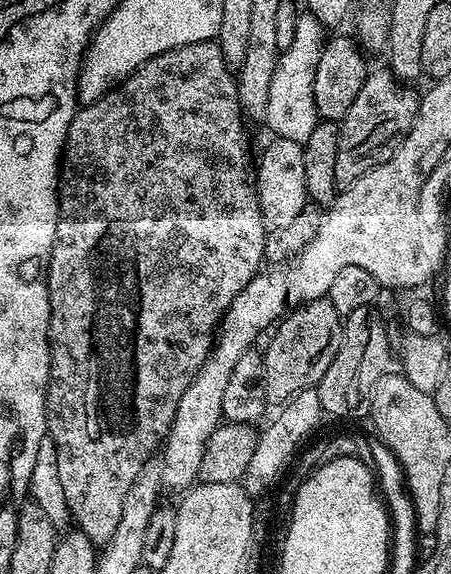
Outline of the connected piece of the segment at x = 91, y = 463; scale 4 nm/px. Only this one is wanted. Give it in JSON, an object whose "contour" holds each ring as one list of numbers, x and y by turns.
{"contour":[[216,40,191,43,190,45,184,45,178,49,172,49,166,53,155,55,147,63,140,65,130,77,120,82,119,87,110,88,109,92,106,93,105,96,100,97,95,103,81,105,76,115,71,119,71,127,67,131,65,151,61,159,59,192,57,195,59,215,57,216,55,243,51,247,49,272,47,274,51,315,49,316,49,386,47,387,47,395,45,396,45,423,47,426,47,436,57,445,57,454,59,455,59,480,63,486,63,496,67,499,67,507,69,508,69,516,72,524,76,526,80,533,87,535,87,539,91,539,91,543,94,547,104,547,111,539,111,535,115,535,115,530,119,527,119,518,123,516,123,498,127,496,127,491,131,491,131,483,135,483,135,479,139,479,139,471,143,471,143,467,146,463,156,454,153,452,155,452,156,449,158,452,159,446,164,442,165,438,169,436,169,428,175,419,175,411,179,407,179,399,183,395,183,391,187,391,187,387,195,379,195,375,201,370,203,363,209,357,209,352,213,349,213,343,217,336,221,318,225,316,225,312,229,310,231,303,235,297,239,295,239,291,243,291,243,287,247,287,247,283,251,283,251,279,257,276,259,270,262,268,267,230,265,228,265,221,261,218,261,208,259,207,259,199,257,198,255,169,251,161,249,165,249,137,245,134,245,124,247,124,247,118,245,114,241,112,239,91,237,90,237,78,234,70,225,61,221,46,217,44]]}

